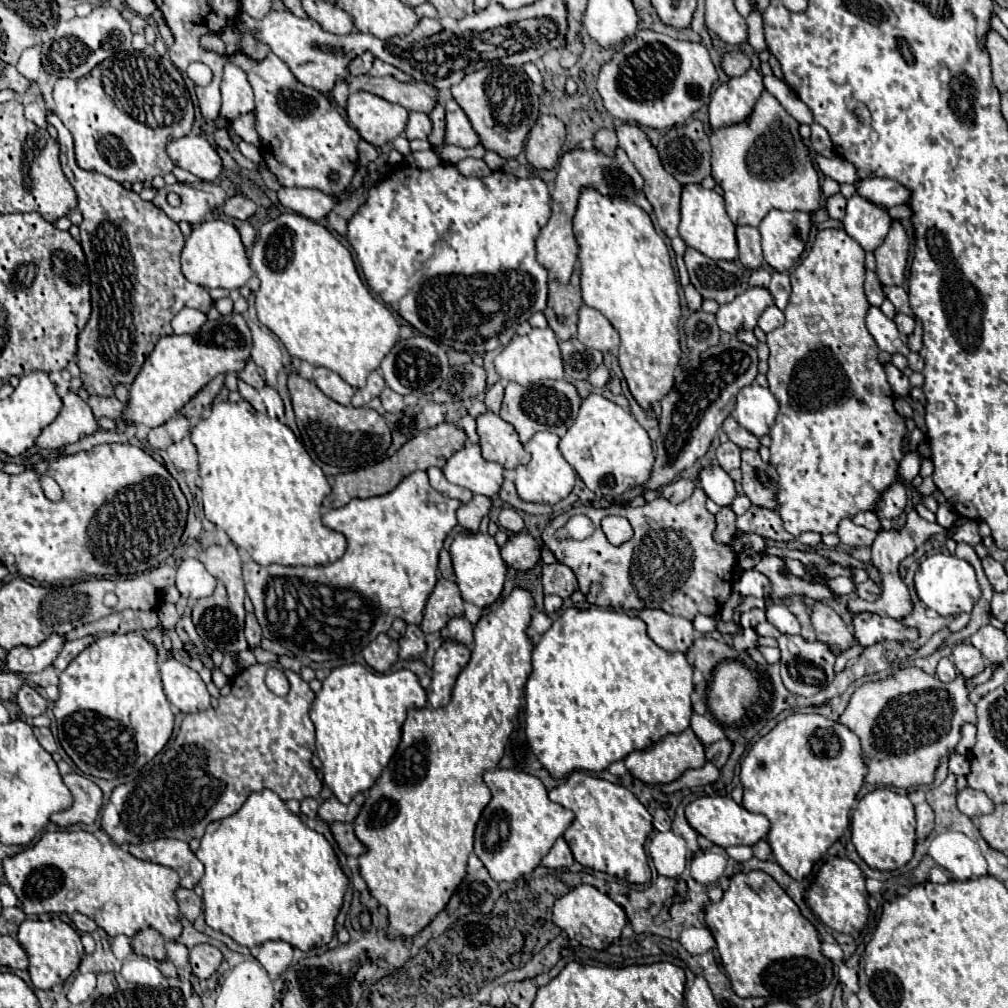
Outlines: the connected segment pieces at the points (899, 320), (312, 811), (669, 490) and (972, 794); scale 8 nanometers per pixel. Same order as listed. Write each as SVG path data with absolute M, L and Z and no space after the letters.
M897 313L897 315L895 315L895 323L897 323L897 327L899 327L899 331L901 331L901 333L905 333L905 335L911 335L911 333L913 333L915 321L913 321L909 315Z
M303 799L301 801L301 813L309 819L317 817L317 811L319 811L319 801L317 799Z
M679 479L679 481L673 481L671 485L665 485L661 489L661 497L671 501L671 503L681 503L685 501L695 489L695 483L689 481L689 479Z
M965 787L963 791L957 793L957 807L961 813L969 815L969 817L977 817L977 815L985 815L993 811L993 801L987 797L987 793Z

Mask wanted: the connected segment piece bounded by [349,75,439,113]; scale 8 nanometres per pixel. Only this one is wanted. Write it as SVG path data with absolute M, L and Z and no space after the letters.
M357 75L349 77L351 89L375 93L391 103L405 107L407 111L423 111L431 113L439 103L439 91L425 83L425 81L411 81L401 83L393 77L371 77L371 75Z

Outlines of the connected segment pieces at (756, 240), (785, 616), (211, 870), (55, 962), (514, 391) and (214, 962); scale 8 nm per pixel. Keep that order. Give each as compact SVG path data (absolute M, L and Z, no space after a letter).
M737 227L737 245L739 261L747 269L759 269L763 265L761 253L761 233L757 227Z
M767 605L767 621L773 623L785 635L799 635L799 621L785 605Z
M263 789L251 793L237 813L209 823L195 855L205 865L205 875L199 885L203 889L205 921L211 929L229 935L249 949L269 939L281 939L301 951L309 951L325 947L333 939L335 917L343 905L349 881L327 839L309 829L299 815L291 813L285 801L273 791Z
M61 919L23 921L23 925L19 927L19 933L17 933L17 939L29 955L27 971L37 989L51 989L55 985L61 985L79 967L79 955L81 955L79 933Z
M547 379L541 383L529 385L529 387L523 387L519 383L507 383L505 399L503 399L499 415L517 429L521 443L527 443L539 431L551 431L551 433L563 437L565 431L569 429L569 425L577 417L579 401L581 401L581 397L579 397L577 387L565 379L561 379L561 381Z
M195 945L189 951L189 963L193 969L193 975L197 975L199 979L209 979L221 965L223 955L217 947L213 945Z

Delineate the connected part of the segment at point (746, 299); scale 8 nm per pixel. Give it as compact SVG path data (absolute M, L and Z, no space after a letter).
M749 287L745 293L735 297L731 303L721 305L717 311L717 323L721 331L735 333L739 329L753 329L757 325L759 315L775 305L769 289L765 287Z

